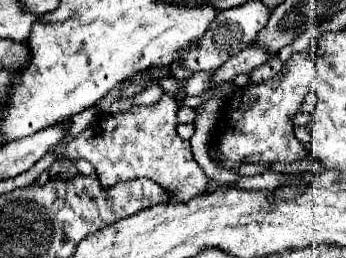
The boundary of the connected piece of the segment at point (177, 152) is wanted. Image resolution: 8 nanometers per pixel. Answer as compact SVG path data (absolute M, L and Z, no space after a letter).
M162 96L162 100L154 106L132 106L124 114L100 116L92 126L88 126L72 140L68 134L70 120L66 120L68 124L64 126L64 138L54 150L64 160L88 160L100 176L102 186L106 188L112 188L118 182L150 178L162 188L172 188L172 196L176 196L178 202L188 202L188 198L194 198L196 194L202 194L206 190L208 178L196 164L190 142L182 140L176 132L176 112L176 100L170 96Z

